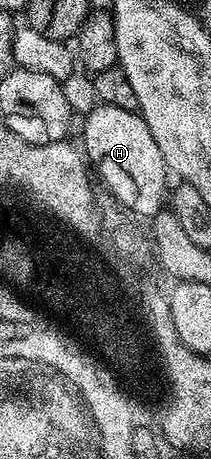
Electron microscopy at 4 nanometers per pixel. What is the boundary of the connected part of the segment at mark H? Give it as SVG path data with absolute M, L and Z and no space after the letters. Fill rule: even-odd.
M97 104L83 118L83 152L91 168L104 180L104 185L116 197L132 197L132 209L151 219L166 205L166 190L169 188L170 174L164 164L162 151L150 135L150 127L139 112L122 111L122 107ZM168 185L168 186L167 186ZM164 188L165 193L164 193Z

